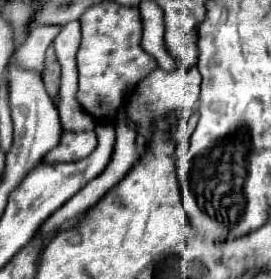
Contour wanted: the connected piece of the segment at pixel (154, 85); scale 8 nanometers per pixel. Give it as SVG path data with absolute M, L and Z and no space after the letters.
M156 68L132 92L126 110L128 110L130 118L134 122L138 122L140 126L146 126L158 114L166 114L166 112L172 112L172 110L178 110L178 108L190 118L192 114L196 114L196 108L198 108L200 82L202 82L202 76L200 76L200 72L196 68L192 68L188 72L184 72L184 70L164 72L162 68Z

